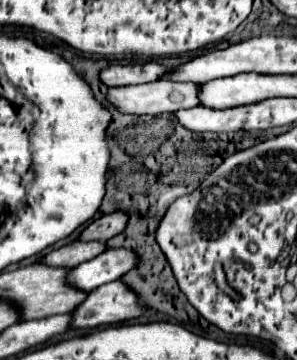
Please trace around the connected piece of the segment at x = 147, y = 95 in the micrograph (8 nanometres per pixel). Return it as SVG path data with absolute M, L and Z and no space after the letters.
M144 83L108 89L108 101L126 115L162 115L198 105L196 83Z

